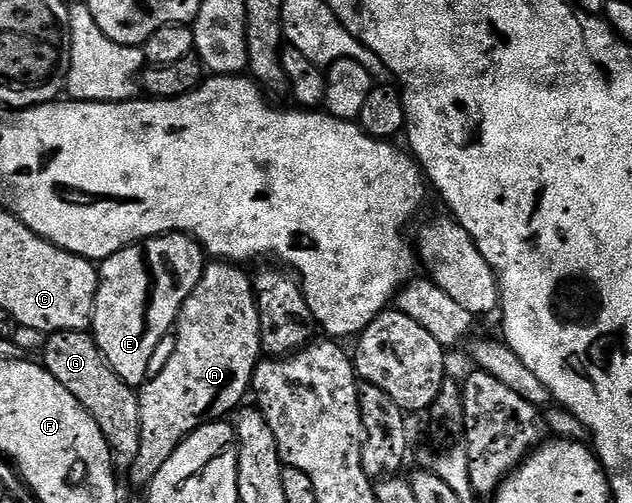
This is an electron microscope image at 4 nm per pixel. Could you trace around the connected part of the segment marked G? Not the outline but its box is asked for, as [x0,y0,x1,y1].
[41,331,141,474]

